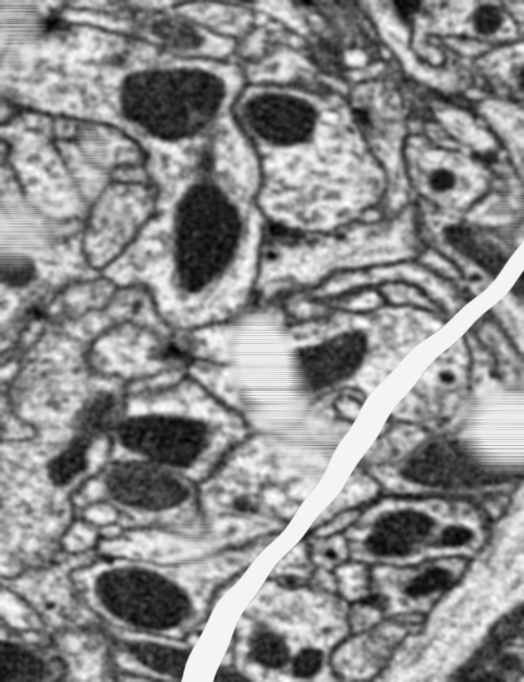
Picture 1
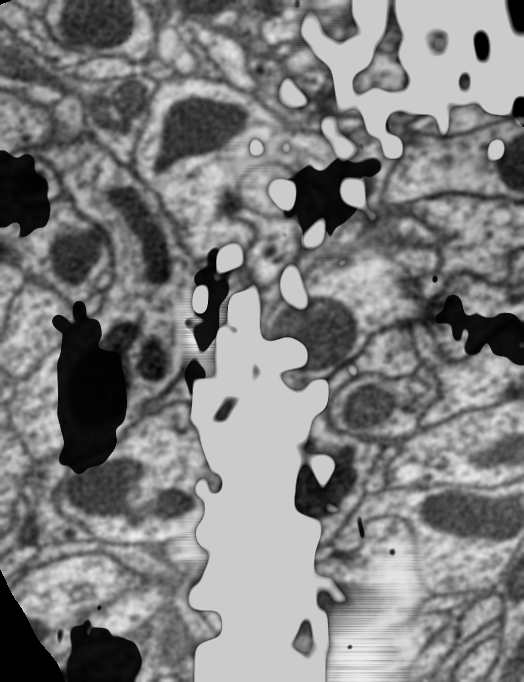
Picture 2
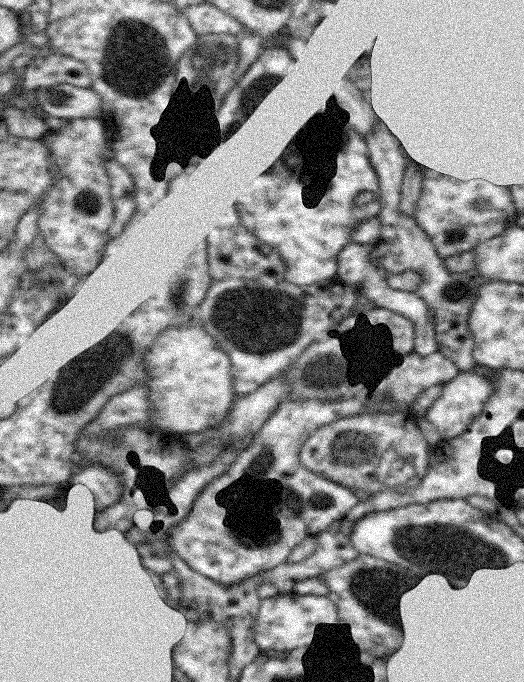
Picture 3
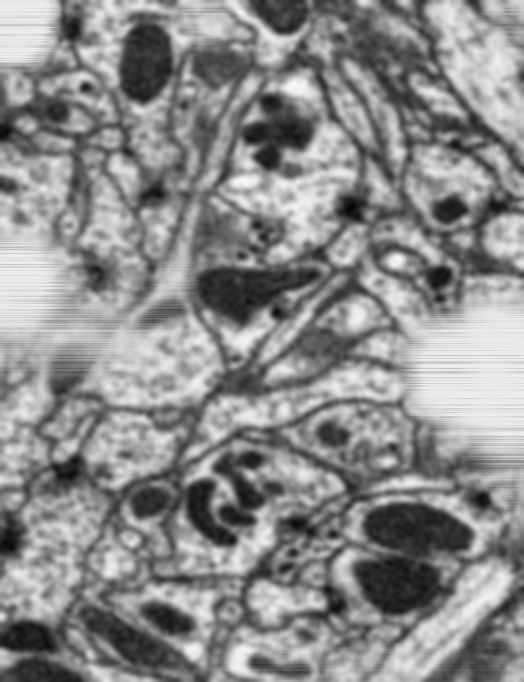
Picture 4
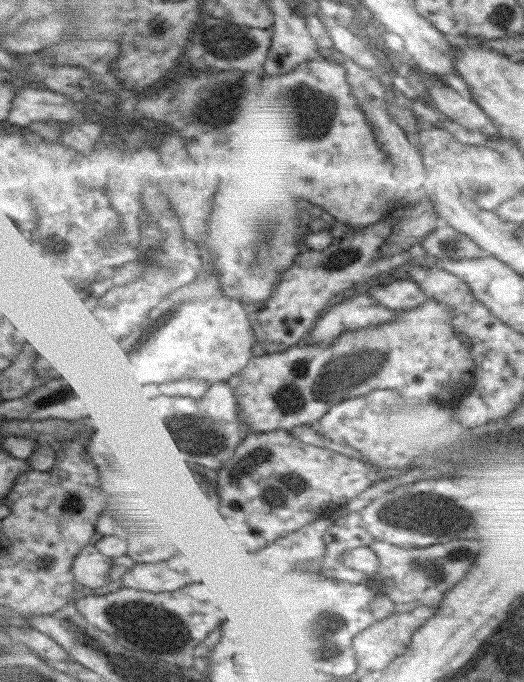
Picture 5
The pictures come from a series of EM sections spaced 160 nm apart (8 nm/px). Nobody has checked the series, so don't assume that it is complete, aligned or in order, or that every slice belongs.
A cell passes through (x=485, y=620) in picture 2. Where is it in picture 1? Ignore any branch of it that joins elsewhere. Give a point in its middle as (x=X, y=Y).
(x=362, y=656)

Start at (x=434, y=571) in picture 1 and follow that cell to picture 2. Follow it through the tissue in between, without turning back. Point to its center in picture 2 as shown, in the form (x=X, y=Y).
(x=465, y=536)

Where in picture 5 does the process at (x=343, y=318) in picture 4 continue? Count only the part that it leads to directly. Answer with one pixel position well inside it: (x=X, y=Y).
(x=401, y=294)

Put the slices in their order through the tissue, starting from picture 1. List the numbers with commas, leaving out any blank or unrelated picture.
1, 5, 4, 3, 2

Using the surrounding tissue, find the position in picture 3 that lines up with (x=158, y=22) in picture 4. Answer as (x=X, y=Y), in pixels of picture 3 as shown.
(x=147, y=12)

